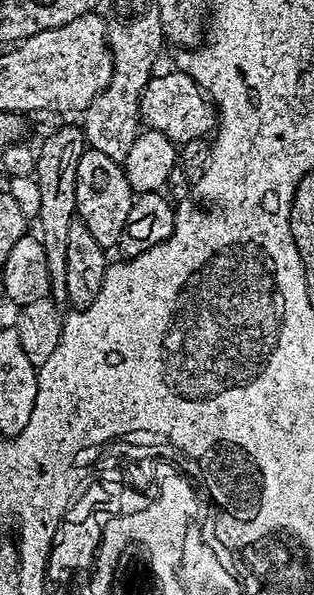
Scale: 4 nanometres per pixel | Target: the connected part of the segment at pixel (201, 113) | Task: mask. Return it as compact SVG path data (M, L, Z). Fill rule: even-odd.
M174 69L170 75L160 75L149 80L141 95L141 123L150 131L158 131L175 145L205 139L214 128L215 113L202 88L179 69Z

